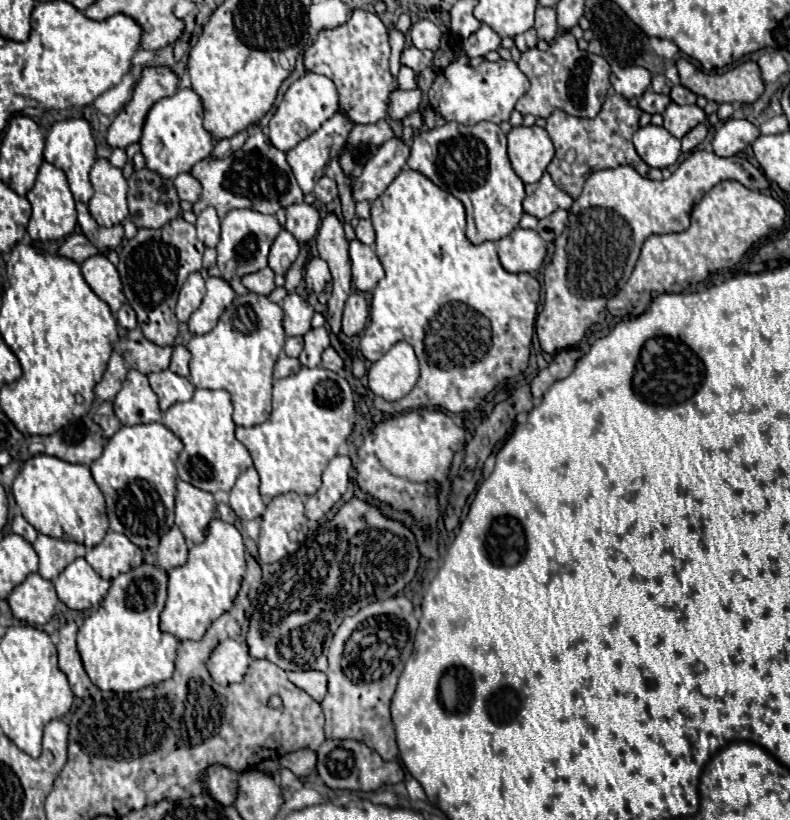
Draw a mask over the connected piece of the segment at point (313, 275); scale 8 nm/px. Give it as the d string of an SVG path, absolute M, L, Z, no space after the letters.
M312 256L308 262L306 262L306 268L304 268L304 280L306 280L306 286L320 294L324 290L324 286L328 284L330 280L330 270L328 270L328 264L324 264L322 258L318 256Z

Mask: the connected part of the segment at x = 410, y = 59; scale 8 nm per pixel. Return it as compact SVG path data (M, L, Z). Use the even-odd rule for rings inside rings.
M410 46L402 52L402 64L406 64L408 68L412 68L416 74L420 74L424 68L432 66L432 52L428 50L418 50L416 46Z

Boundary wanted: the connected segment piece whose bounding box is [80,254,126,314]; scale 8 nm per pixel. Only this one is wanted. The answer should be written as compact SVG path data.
M96 254L96 256L90 256L88 260L84 260L84 264L80 264L80 268L82 268L82 276L84 276L86 284L92 288L92 292L110 306L112 314L116 314L126 300L116 266L106 256Z

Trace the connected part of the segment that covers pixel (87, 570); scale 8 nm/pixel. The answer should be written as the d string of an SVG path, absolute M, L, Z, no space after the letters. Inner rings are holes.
M76 558L54 580L54 588L70 610L88 610L102 602L110 582L100 578L84 558Z

